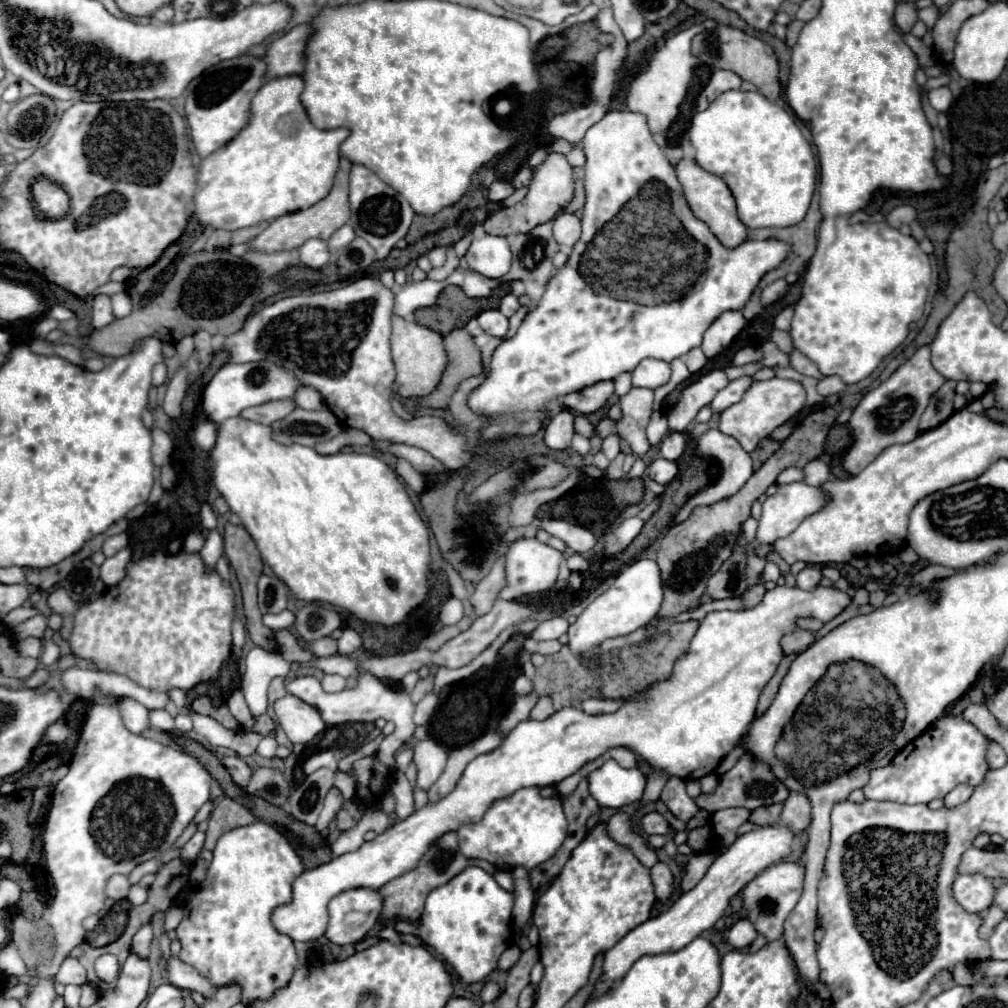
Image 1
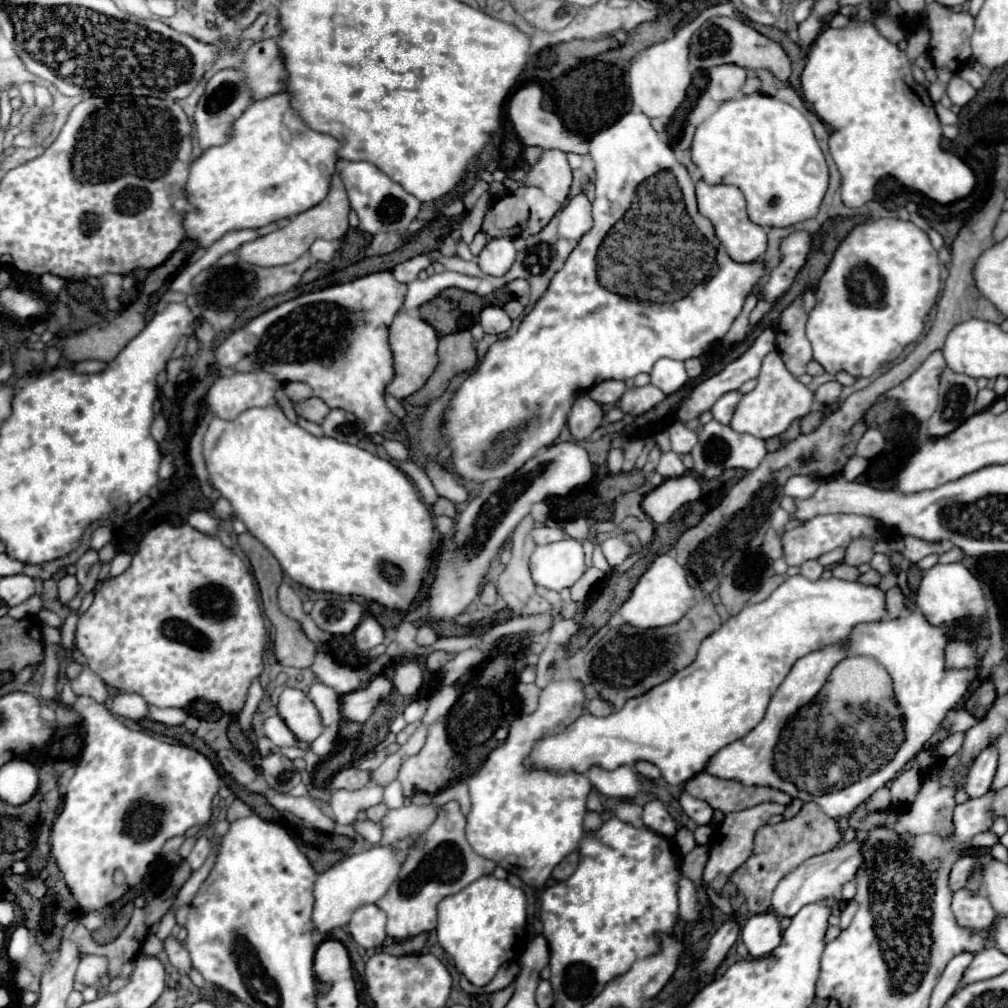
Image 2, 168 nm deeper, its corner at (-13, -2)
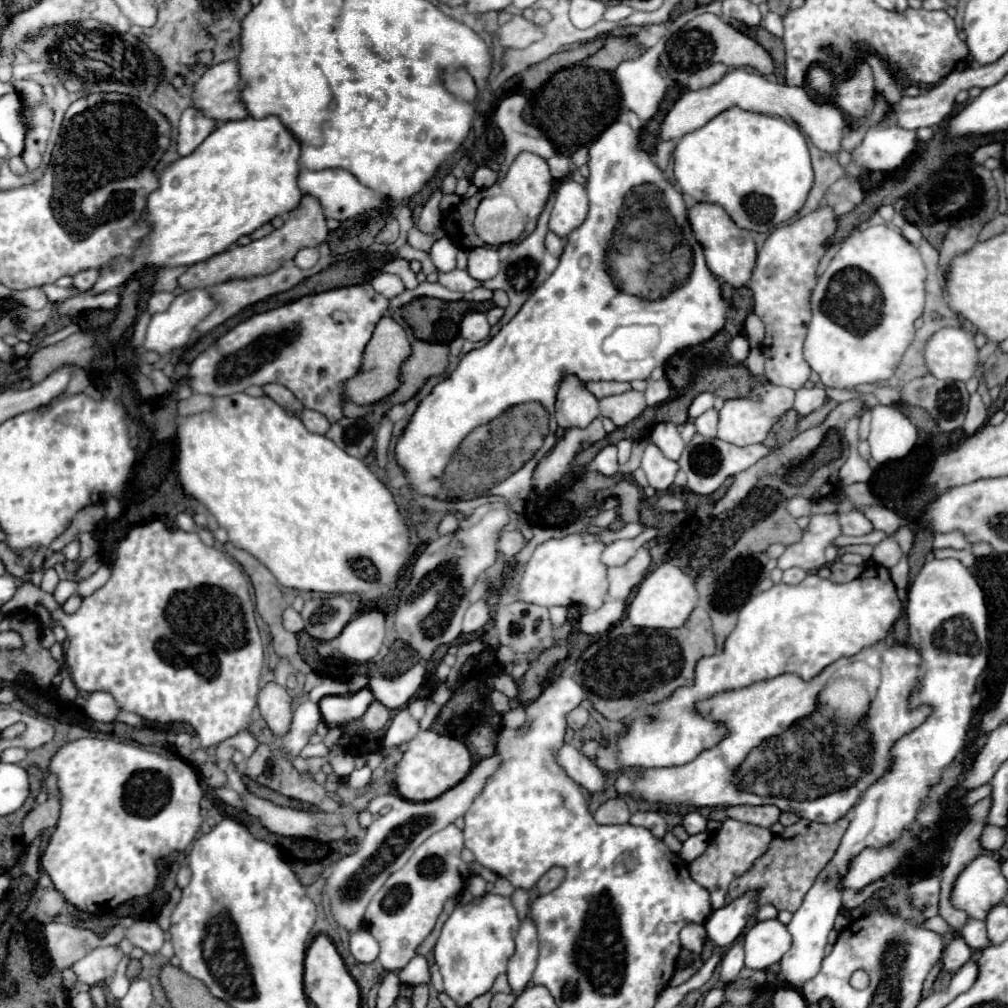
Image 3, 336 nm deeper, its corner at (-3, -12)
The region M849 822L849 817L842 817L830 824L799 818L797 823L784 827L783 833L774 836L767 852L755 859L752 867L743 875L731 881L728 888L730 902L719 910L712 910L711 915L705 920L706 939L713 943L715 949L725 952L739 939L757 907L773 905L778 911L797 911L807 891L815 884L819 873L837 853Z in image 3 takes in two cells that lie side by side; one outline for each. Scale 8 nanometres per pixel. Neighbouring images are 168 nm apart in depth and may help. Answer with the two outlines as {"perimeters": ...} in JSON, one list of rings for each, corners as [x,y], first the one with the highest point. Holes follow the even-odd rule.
{"perimeters":[[[[842,817],[835,823],[823,824],[799,818],[797,823],[784,827],[785,830],[775,835],[768,846],[767,852],[755,859],[752,867],[743,875],[731,881],[728,897],[731,900],[743,898],[749,892],[756,894],[756,906],[773,905],[778,911],[797,911],[811,886],[833,859],[843,834],[847,832],[849,817]]],[[[749,892],[743,898],[730,900],[719,910],[712,910],[704,923],[706,939],[715,949],[725,952],[739,939],[756,909],[756,894]]]]}

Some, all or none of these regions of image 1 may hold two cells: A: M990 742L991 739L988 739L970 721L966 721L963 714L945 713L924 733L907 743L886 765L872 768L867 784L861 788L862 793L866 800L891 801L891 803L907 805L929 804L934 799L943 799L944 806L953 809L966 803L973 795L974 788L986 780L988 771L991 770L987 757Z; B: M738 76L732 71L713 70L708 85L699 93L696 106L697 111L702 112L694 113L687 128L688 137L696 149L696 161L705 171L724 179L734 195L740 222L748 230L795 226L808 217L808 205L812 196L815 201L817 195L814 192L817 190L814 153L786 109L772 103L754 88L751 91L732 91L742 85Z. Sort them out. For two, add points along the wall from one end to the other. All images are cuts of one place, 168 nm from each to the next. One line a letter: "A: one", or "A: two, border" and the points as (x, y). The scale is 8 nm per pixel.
A: two, border (973, 788), (966, 783), (958, 784), (943, 800)
B: two, border (731, 91), (726, 90), (722, 92), (702, 111)

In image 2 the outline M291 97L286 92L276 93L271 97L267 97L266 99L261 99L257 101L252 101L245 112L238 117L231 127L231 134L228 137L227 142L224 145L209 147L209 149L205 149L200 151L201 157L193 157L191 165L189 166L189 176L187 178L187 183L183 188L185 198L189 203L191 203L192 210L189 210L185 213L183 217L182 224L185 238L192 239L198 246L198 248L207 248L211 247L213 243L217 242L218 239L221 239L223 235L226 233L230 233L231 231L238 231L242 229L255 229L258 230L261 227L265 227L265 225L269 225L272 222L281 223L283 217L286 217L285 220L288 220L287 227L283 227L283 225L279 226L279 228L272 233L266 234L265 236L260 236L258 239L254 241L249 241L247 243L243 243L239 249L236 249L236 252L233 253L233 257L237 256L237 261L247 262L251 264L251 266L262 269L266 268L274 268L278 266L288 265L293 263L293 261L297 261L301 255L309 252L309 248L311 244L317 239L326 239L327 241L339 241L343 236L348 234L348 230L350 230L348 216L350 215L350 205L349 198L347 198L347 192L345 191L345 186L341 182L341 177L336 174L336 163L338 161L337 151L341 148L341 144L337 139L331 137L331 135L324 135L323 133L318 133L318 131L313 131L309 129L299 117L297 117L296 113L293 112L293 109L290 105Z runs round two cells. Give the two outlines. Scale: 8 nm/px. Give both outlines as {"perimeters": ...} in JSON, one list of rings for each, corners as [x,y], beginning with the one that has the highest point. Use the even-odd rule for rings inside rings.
{"perimeters":[[[[282,92],[252,101],[241,117],[233,122],[231,134],[224,145],[209,147],[200,151],[201,157],[193,157],[183,188],[192,210],[185,213],[182,224],[185,238],[192,239],[198,248],[207,250],[231,231],[258,230],[272,222],[281,223],[283,217],[289,220],[325,199],[331,177],[336,174],[337,151],[341,144],[331,135],[309,129],[293,112],[290,100],[290,95]]],[[[333,174],[329,192],[321,203],[290,218],[287,221],[287,223],[289,223],[287,227],[281,225],[272,233],[260,236],[254,241],[243,243],[243,245],[233,253],[233,257],[237,256],[239,257],[236,258],[237,261],[247,262],[257,269],[274,268],[291,264],[293,261],[297,261],[304,253],[308,253],[311,244],[315,240],[326,239],[327,241],[339,241],[343,236],[346,236],[348,230],[350,230],[349,215],[350,205],[345,186],[343,186],[341,182],[341,177],[339,177],[338,174]]]]}

